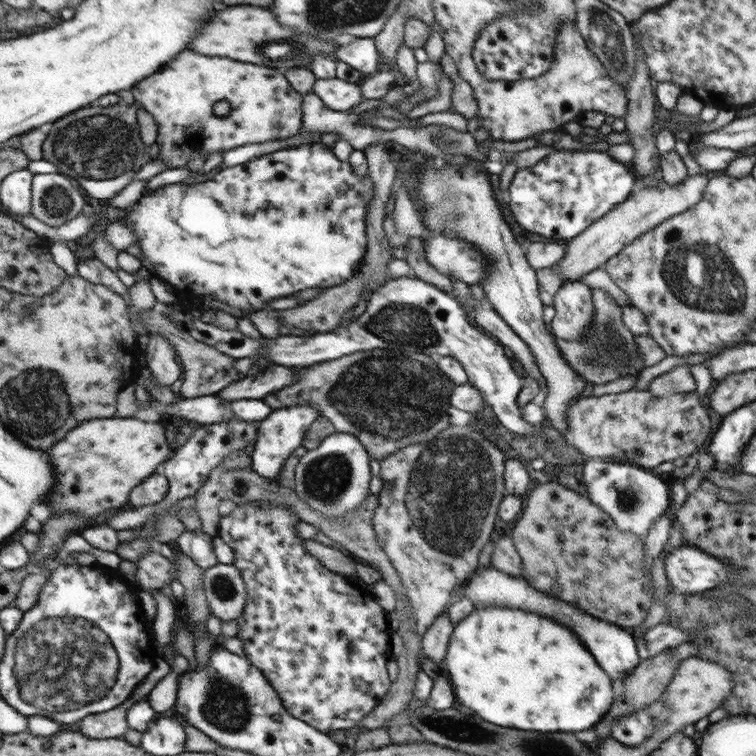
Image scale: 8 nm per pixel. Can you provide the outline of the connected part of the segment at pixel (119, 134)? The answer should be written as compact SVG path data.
M132 106L84 108L70 114L54 124L44 148L46 160L56 164L60 172L78 180L91 197L102 202L132 184L134 176L151 161L141 133L139 109Z

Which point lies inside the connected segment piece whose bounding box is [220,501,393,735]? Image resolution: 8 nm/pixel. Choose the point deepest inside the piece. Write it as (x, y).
(325, 644)

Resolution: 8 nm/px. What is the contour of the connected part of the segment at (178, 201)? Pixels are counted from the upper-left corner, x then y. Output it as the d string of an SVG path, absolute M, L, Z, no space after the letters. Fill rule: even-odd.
M306 143L294 148L273 151L270 154L252 159L250 162L228 167L218 172L212 179L198 184L176 183L164 188L153 190L148 196L142 197L128 216L120 218L120 222L128 223L140 236L140 245L144 252L144 265L155 268L154 275L160 276L176 290L192 290L194 294L204 294L229 304L238 310L243 310L246 316L264 309L266 302L278 300L284 296L294 295L308 288L328 289L342 285L350 280L354 268L360 264L366 252L367 216L369 205L376 197L375 184L372 177L359 177L351 167L349 161L341 161L332 154L330 148L318 143Z

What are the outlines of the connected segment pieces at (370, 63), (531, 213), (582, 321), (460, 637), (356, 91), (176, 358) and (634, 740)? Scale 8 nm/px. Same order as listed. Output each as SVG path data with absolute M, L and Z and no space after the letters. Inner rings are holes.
M358 37L348 44L337 45L336 60L345 62L365 76L378 72L380 53L373 38Z
M554 150L532 167L518 169L507 191L516 221L534 235L558 240L579 237L630 197L634 172L607 152Z
M582 281L566 282L556 294L553 306L555 318L549 322L553 332L563 340L582 340L587 334L587 327L595 319L595 308L592 302L592 292L589 286Z
M488 608L466 616L450 638L446 670L460 704L498 726L540 732L594 729L615 702L609 674L562 624L524 610Z
M320 78L313 86L313 93L330 108L330 110L344 112L352 110L362 102L362 91L357 83L346 82L334 78Z
M163 334L151 335L146 358L148 368L155 374L155 382L161 386L172 386L187 371L180 360L179 351Z
M645 709L624 714L622 718L616 718L612 726L612 737L626 746L640 745L655 732L651 722L652 718Z

